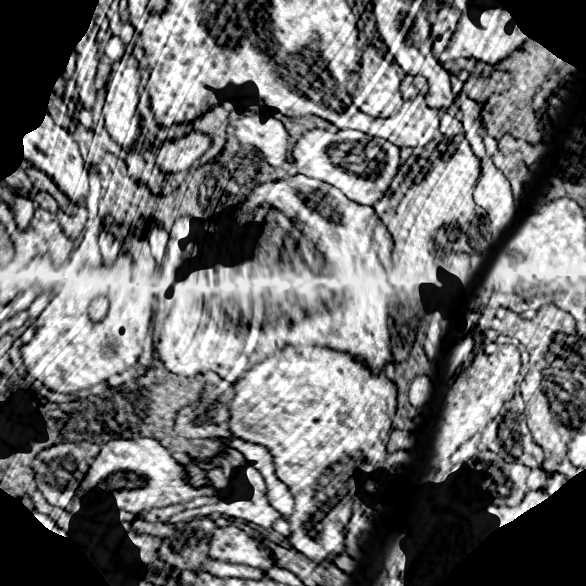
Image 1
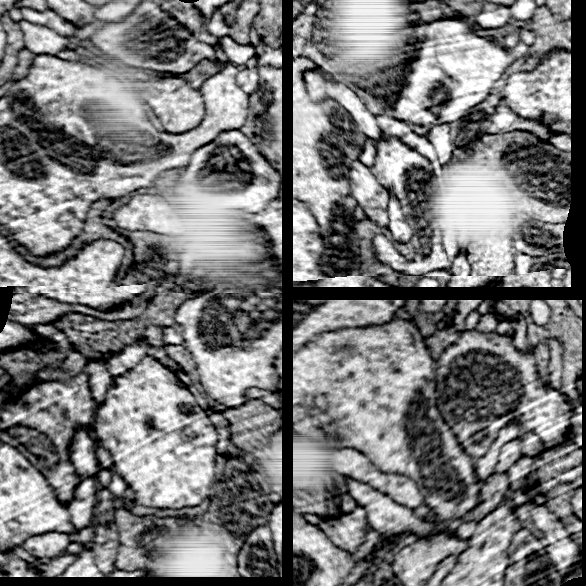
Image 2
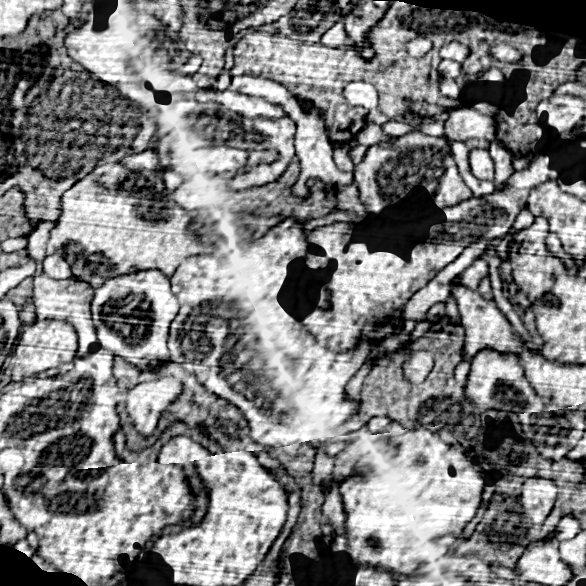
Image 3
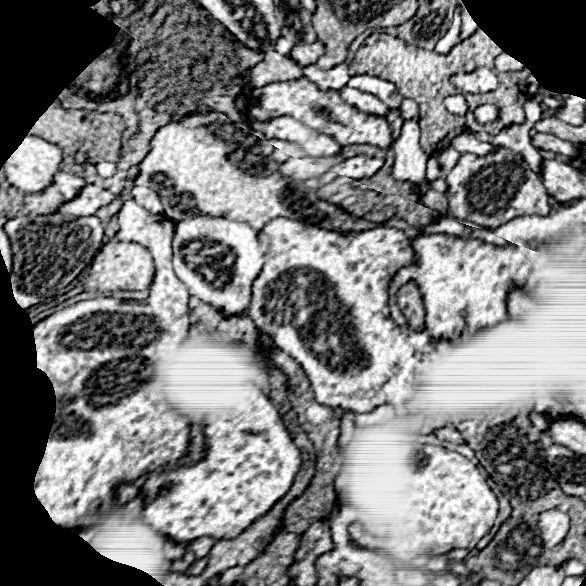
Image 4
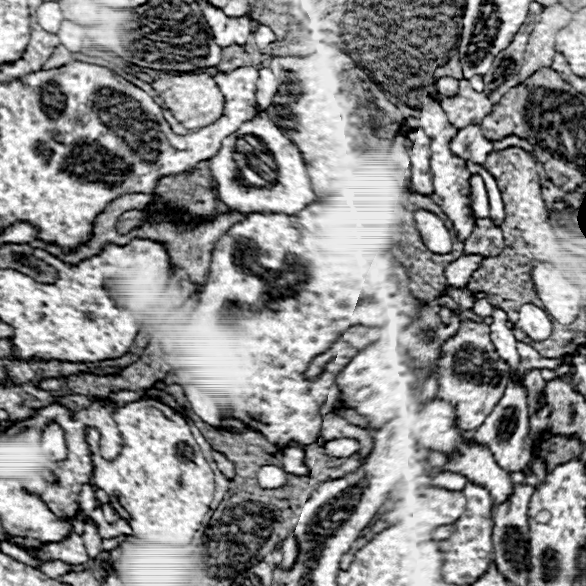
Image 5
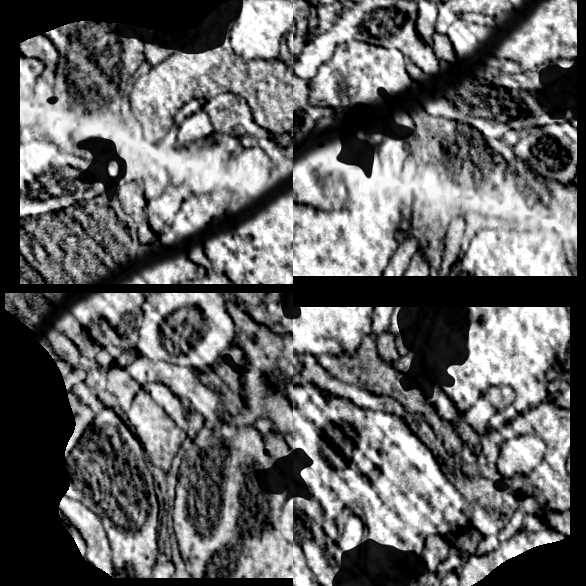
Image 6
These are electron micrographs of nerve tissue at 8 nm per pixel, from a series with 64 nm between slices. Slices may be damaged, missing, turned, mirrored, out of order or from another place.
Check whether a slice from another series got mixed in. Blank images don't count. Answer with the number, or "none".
none

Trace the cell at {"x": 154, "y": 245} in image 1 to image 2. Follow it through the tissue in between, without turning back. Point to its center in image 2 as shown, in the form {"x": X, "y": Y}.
{"x": 171, "y": 336}

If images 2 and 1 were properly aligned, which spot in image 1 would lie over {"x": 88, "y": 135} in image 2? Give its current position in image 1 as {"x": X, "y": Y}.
{"x": 292, "y": 41}

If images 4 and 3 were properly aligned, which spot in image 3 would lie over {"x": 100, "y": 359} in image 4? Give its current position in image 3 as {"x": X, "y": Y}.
{"x": 41, "y": 442}

